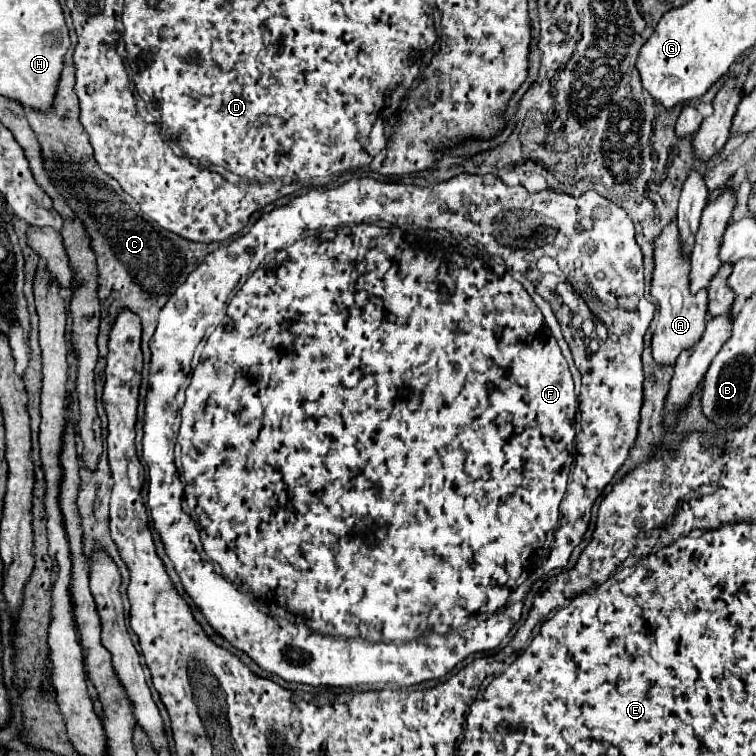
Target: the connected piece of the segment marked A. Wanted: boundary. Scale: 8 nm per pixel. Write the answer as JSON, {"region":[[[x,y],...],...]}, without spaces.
{"region":[[[674,220],[660,232],[654,240],[654,276],[652,276],[652,296],[658,304],[658,324],[652,336],[652,354],[658,364],[674,364],[678,354],[690,346],[694,346],[706,326],[706,308],[708,296],[706,290],[698,294],[690,294],[688,288],[688,272],[690,260],[682,260],[678,252],[678,228],[674,228]]]}

